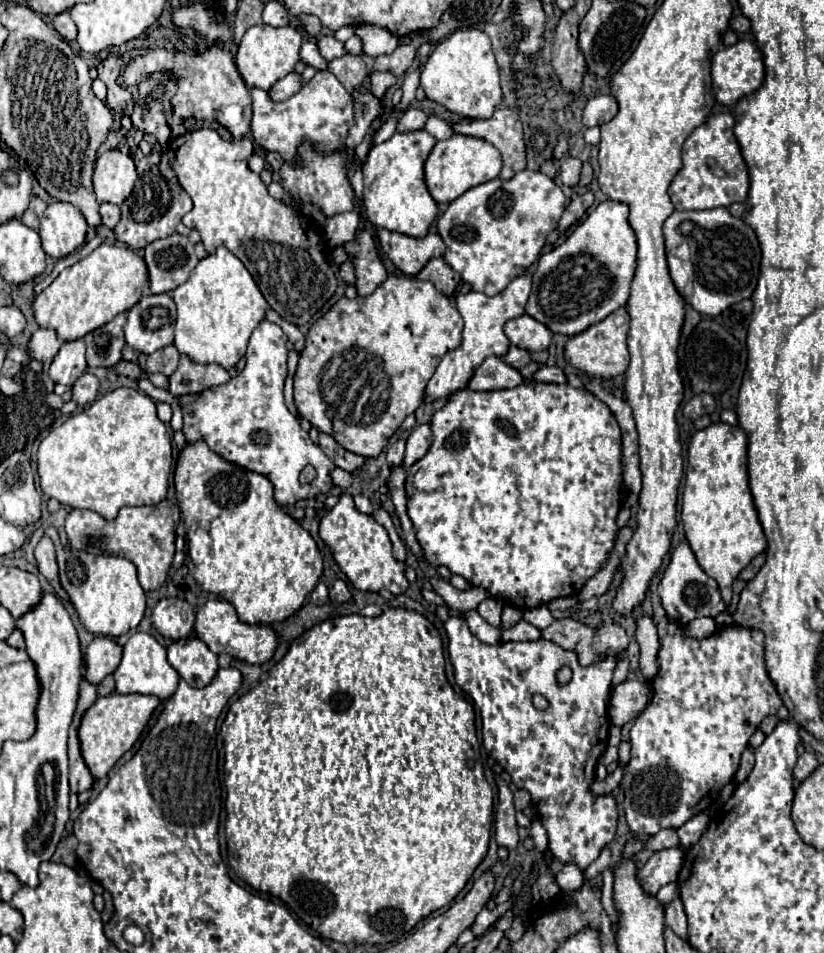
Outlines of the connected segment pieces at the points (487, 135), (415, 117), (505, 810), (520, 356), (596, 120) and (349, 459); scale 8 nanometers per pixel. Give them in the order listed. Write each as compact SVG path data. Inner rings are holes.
M497 108L489 120L471 120L465 124L453 124L457 134L467 134L491 142L503 156L503 168L499 178L509 180L527 166L525 138L517 112L509 108Z
M409 108L409 110L403 114L403 118L401 118L401 122L399 122L399 128L397 128L397 132L421 130L421 128L425 126L425 120L427 120L425 112L421 112L419 108Z
M507 784L499 786L499 806L495 814L495 840L499 846L505 846L507 850L513 850L519 842L515 808L513 808L513 792L507 788Z
M511 346L509 348L509 352L503 356L503 360L509 364L509 366L513 366L513 368L525 368L529 362L531 362L531 354L527 352L527 350L523 350L523 348L517 348L517 346Z
M611 94L595 96L587 102L587 106L583 110L583 124L585 126L601 126L601 124L609 122L617 112L619 112L617 100Z
M319 432L319 446L321 446L323 452L335 462L335 466L339 466L339 468L343 468L343 470L347 470L347 472L357 470L357 468L365 462L363 456L345 450L343 446L339 446L339 444L337 444L329 434L325 434L325 432Z

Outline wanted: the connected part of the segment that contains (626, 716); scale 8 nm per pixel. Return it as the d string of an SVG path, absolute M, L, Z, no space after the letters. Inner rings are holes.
M627 680L617 684L611 692L609 718L611 724L623 726L639 716L651 702L651 682L645 680Z

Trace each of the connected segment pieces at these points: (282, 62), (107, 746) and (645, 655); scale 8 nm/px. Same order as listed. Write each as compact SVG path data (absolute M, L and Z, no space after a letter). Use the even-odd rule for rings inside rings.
M267 24L253 26L245 32L239 50L237 50L237 70L241 78L245 80L247 86L257 86L263 90L269 90L277 80L287 76L295 64L301 60L299 58L299 48L303 44L303 34L295 30L293 26L283 26L283 28L273 28Z
M113 694L99 698L83 716L79 726L79 742L83 758L95 778L105 778L107 772L117 764L117 760L133 748L139 740L143 728L147 726L151 714L161 704L157 696L143 696L143 694Z
M647 616L637 620L637 642L641 646L641 674L649 680L657 674L659 636L657 636L657 626Z

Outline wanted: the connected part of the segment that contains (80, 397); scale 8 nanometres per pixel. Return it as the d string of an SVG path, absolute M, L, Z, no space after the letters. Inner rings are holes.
M85 372L73 384L73 402L77 402L79 406L87 406L97 398L97 392L99 392L97 376L93 376L91 372Z

